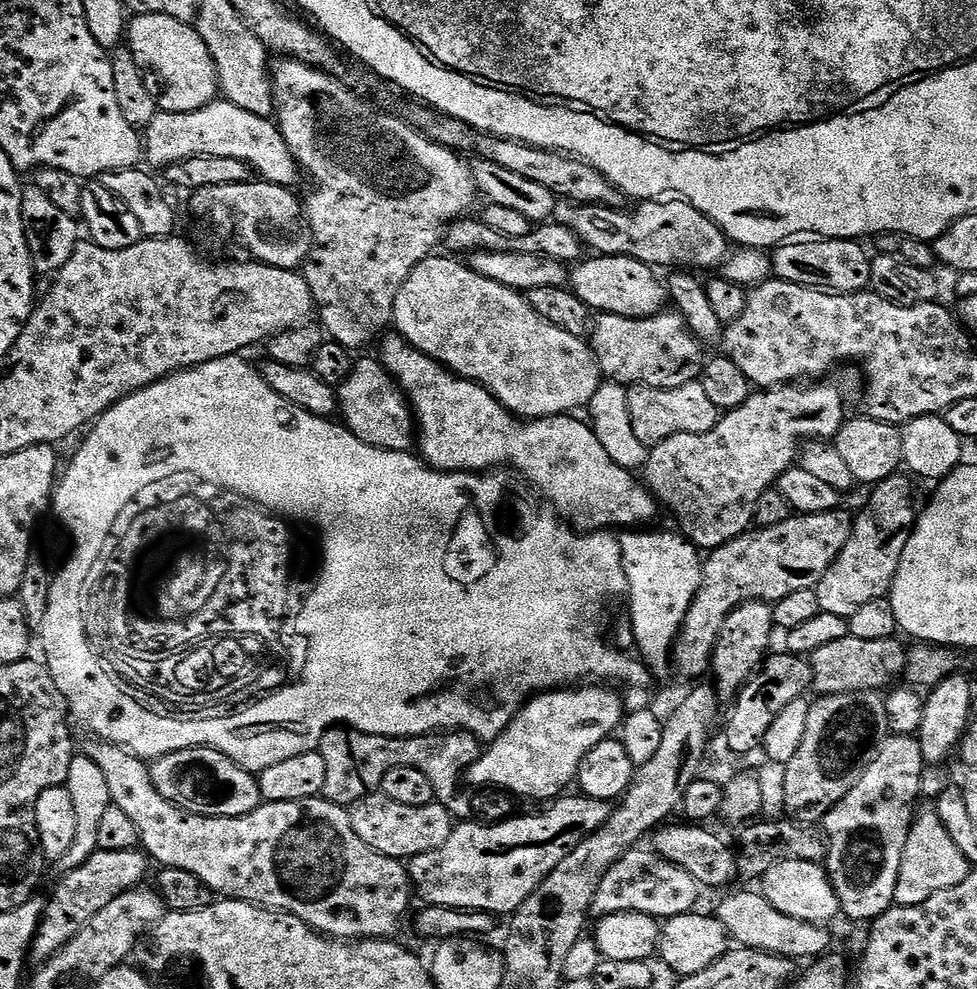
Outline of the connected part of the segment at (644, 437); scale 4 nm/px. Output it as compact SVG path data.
M698 382L678 386L677 388L655 388L633 384L628 388L628 409L630 426L634 426L634 435L638 442L649 446L661 444L674 434L706 434L718 419L718 410L714 402L706 395L706 390Z

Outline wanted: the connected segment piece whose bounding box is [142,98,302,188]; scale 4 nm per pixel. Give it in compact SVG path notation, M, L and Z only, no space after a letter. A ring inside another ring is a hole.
M223 98L193 112L157 111L154 122L143 129L142 152L156 170L166 169L186 158L213 156L238 158L252 165L261 181L283 188L292 188L295 180L302 176L302 169L293 158L290 146L286 146L279 127L269 117L250 114L250 110L242 110L242 106L234 106Z

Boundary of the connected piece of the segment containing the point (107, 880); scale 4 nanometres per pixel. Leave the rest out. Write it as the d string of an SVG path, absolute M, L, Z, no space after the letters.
M140 848L97 850L89 860L82 862L82 866L72 872L63 873L52 897L47 897L44 917L41 918L36 936L32 940L31 959L36 960L37 965L51 960L52 956L58 954L58 950L62 950L86 926L86 922L90 922L90 918L94 918L94 914L98 914L98 910L102 910L102 906L114 902L118 894L143 885L148 864L150 865L149 857Z

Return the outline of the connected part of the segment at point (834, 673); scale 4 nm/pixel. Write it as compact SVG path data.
M849 635L838 642L829 642L827 646L814 650L810 663L815 691L818 690L820 696L833 696L871 688L887 689L889 685L896 682L891 680L901 679L904 666L908 661L905 645L900 645L898 641L899 639L896 638L878 638L866 642L866 638L854 638Z

